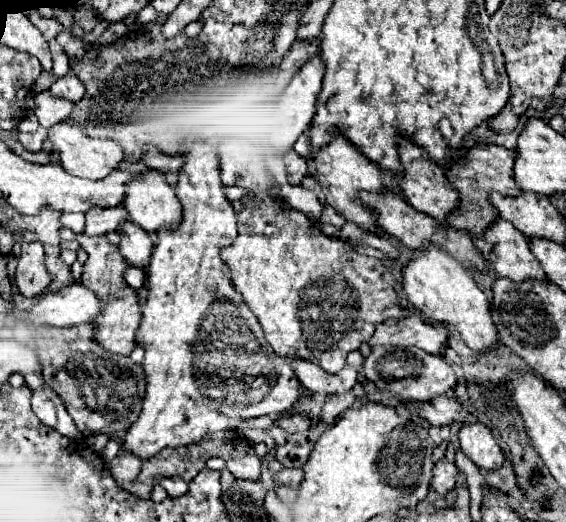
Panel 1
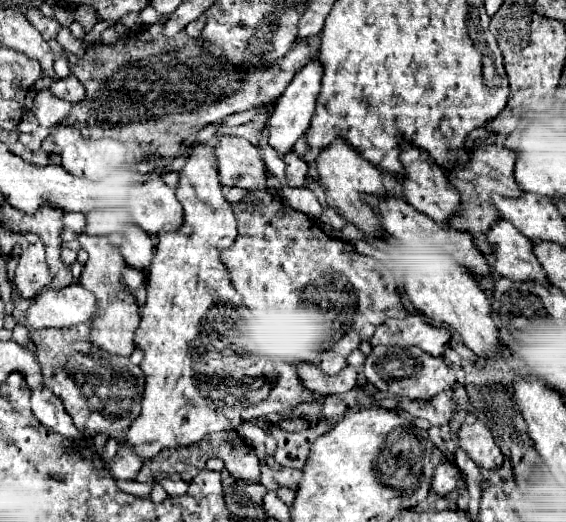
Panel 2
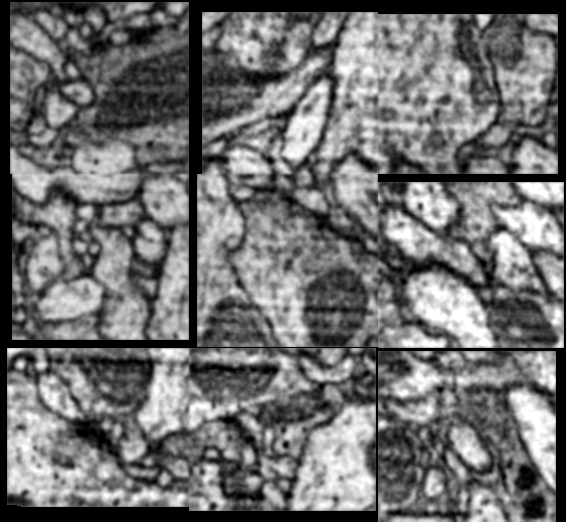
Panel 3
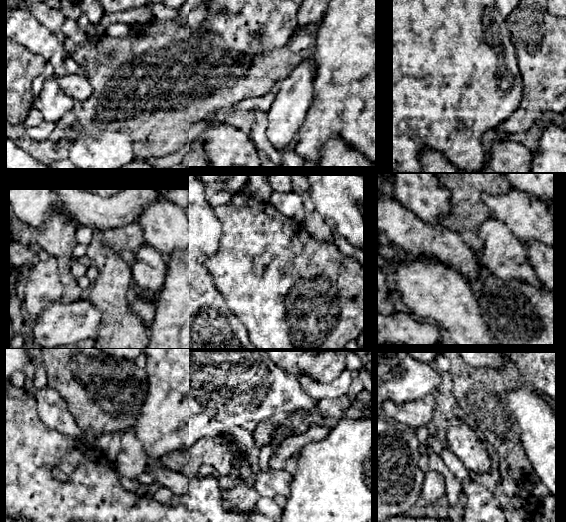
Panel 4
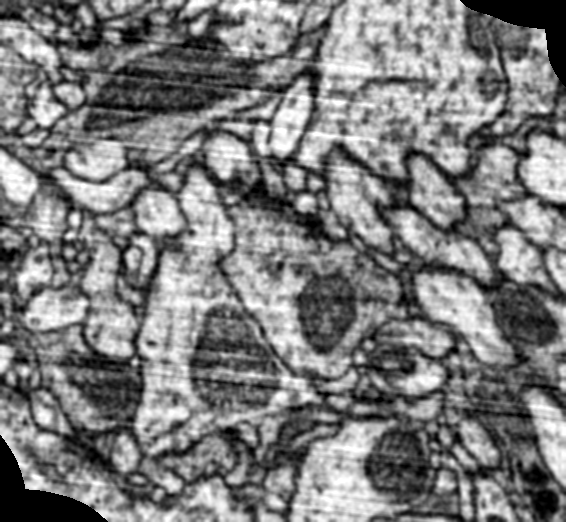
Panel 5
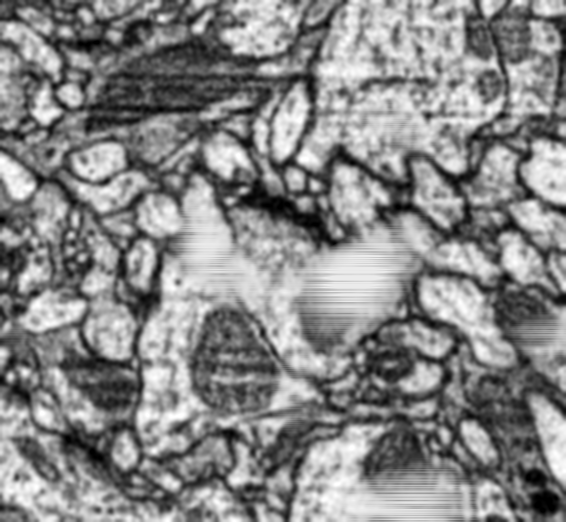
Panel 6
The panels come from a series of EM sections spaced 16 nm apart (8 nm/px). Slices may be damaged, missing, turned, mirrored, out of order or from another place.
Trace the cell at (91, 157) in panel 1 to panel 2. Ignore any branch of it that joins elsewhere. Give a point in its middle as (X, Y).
(94, 159)

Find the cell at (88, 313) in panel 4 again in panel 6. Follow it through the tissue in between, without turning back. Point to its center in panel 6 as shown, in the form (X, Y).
(50, 310)

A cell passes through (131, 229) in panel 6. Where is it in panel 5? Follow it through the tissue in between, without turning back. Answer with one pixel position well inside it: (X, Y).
(123, 223)

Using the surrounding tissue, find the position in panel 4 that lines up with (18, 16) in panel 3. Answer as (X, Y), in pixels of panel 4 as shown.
(15, 9)

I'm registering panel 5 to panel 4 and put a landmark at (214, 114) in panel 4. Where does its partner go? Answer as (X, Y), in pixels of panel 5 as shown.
(216, 123)

